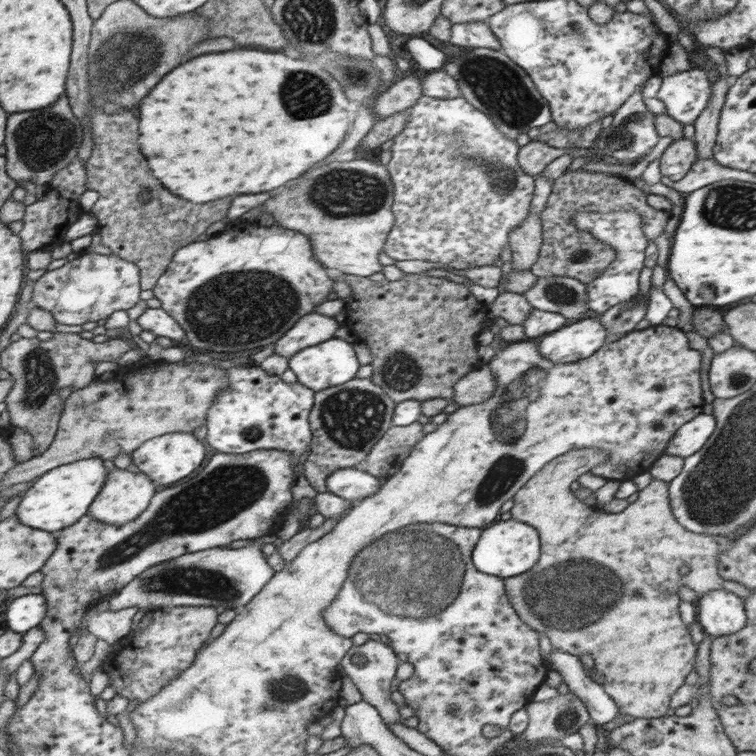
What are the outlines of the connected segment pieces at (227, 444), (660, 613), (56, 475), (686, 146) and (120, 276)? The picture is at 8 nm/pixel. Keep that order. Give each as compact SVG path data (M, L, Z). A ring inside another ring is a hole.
M251 363L227 369L226 377L228 386L217 392L212 406L206 410L204 442L210 452L243 454L259 449L287 452L291 453L291 468L298 472L300 456L312 440L309 414L314 396L311 389L297 382L286 384L279 376Z
M599 448L573 449L547 463L513 498L511 519L526 522L538 530L538 539L543 542L543 560L538 560L528 574L506 578L506 596L518 617L545 634L553 649L576 657L581 654L591 657L593 672L603 676L603 692L611 697L621 715L632 719L667 716L667 712L671 712L671 696L687 684L687 676L695 672L695 656L698 655L699 643L695 644L691 628L681 619L683 587L691 589L698 598L723 590L745 600L753 591L718 575L718 554L732 546L732 538L694 534L682 528L670 508L667 483L651 480L643 490L637 491L635 502L617 514L583 506L569 492L573 487L571 482L577 481L584 472L605 466L607 460L609 454ZM683 566L687 566L687 574L681 576L679 570Z
M101 458L81 460L55 468L41 479L37 479L35 484L25 492L17 508L17 518L19 522L31 528L54 534L61 532L65 528L78 524L79 520L90 512L109 476L110 472L103 466Z
M678 138L662 152L659 159L660 176L670 181L678 181L697 160L697 147L691 138Z
M86 251L83 256L70 259L62 267L47 271L36 280L32 286L31 299L37 307L53 312L59 323L81 325L85 322L105 320L117 310L133 308L141 300L141 292L143 292L141 269L134 261L116 255L106 256Z

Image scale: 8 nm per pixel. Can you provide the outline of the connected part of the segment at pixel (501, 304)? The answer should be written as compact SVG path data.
M505 291L488 304L487 315L501 317L508 324L521 325L529 318L532 310L533 308L526 297L519 293Z

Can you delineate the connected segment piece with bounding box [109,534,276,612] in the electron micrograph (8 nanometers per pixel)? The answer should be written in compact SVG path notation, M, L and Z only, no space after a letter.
M275 534L252 540L245 547L225 549L213 547L167 559L135 577L126 588L111 595L109 610L124 611L136 606L215 606L220 610L237 608L254 599L274 576L274 571L265 562L261 553L263 544L272 543Z

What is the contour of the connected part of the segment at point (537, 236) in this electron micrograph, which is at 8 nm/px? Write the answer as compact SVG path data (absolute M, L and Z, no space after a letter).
M532 212L510 232L512 270L528 270L536 262L542 243L540 215Z

